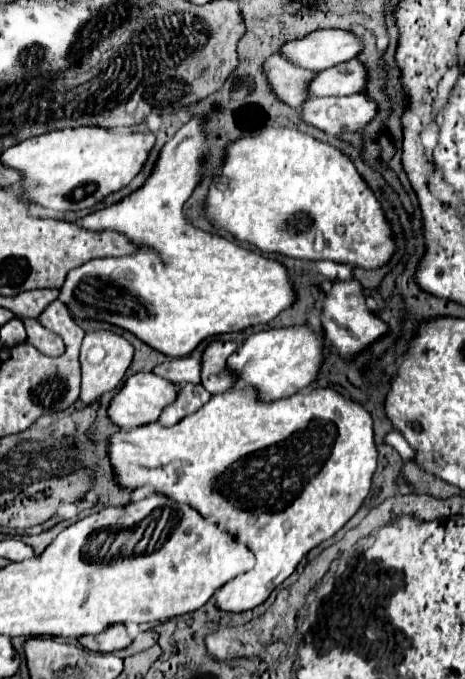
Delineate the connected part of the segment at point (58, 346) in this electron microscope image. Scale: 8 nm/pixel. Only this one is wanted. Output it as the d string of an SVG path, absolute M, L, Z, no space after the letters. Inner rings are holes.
M27 318L23 322L25 322L25 328L29 332L29 342L39 352L43 352L47 356L59 356L59 354L63 354L65 346L63 346L63 340L57 334L53 334L49 330L45 330L43 326L39 326L35 318Z

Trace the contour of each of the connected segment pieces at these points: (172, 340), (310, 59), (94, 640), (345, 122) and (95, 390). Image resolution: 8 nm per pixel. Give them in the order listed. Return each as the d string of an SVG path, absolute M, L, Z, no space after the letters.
M191 118L159 150L159 158L153 166L153 172L149 174L141 188L127 194L117 204L95 210L77 220L77 224L85 230L93 232L117 230L135 244L135 252L129 256L89 260L67 274L63 286L59 288L57 300L61 300L67 306L71 318L77 324L81 324L83 320L107 322L111 326L131 332L157 352L171 358L179 358L195 350L195 346L205 338L239 332L243 328L257 324L267 324L281 310L293 304L295 300L293 286L289 282L285 268L279 262L267 260L261 254L237 246L217 234L201 232L185 220L183 205L200 182L201 165L209 154L208 138L205 138L201 130L203 124L205 122L201 118Z
M315 30L299 40L281 44L279 54L305 70L325 70L355 58L363 42L345 30Z
M119 624L119 626L109 626L109 628L105 628L105 632L95 634L95 636L91 636L91 634L81 636L79 644L93 652L115 652L115 650L127 648L131 644L131 638L129 638L125 626Z
M363 94L343 98L309 98L299 110L299 118L323 130L325 134L339 136L343 132L361 130L377 112L371 98Z
M89 332L85 334L83 338L83 344L81 344L81 402L85 404L91 404L95 402L103 392L109 392L113 388L117 387L125 374L125 370L129 368L131 364L131 358L133 358L133 346L121 338L119 334L113 334L113 332Z

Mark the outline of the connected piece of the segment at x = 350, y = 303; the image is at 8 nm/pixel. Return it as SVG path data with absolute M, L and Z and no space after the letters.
M333 280L331 292L325 292L321 300L321 328L331 348L335 348L343 358L361 352L365 346L375 342L387 332L387 324L381 322L365 304L365 292L361 284L353 280Z

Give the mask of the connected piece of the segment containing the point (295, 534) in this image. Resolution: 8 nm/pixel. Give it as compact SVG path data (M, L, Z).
M233 386L223 394L211 396L201 410L183 418L177 426L167 428L159 426L159 422L149 422L111 434L107 454L113 478L121 488L137 490L151 486L157 494L185 502L205 520L219 524L229 538L247 544L257 556L253 570L227 582L215 596L217 606L227 612L245 612L265 602L267 596L293 574L311 548L339 532L369 494L371 476L377 466L373 420L369 412L329 388L313 388L303 394L261 404L253 388Z

